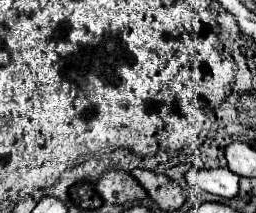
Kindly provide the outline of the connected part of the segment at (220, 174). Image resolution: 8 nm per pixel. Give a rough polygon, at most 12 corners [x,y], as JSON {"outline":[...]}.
{"outline":[[227,167],[191,169],[187,183],[207,193],[235,197],[239,175]]}

